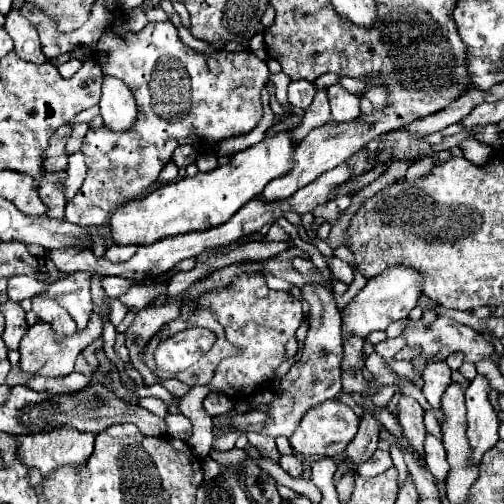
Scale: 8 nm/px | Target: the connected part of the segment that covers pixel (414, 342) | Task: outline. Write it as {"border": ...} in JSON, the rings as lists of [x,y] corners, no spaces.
{"border":[[[437,318],[429,328],[425,328],[423,324],[421,324],[421,320],[417,322],[417,324],[407,324],[407,328],[403,330],[403,334],[407,336],[407,344],[409,346],[421,346],[421,356],[419,358],[415,358],[413,362],[415,362],[415,366],[417,368],[425,368],[427,366],[427,358],[431,358],[431,356],[435,356],[435,358],[439,358],[439,360],[445,360],[449,354],[453,354],[453,352],[463,352],[465,354],[465,362],[479,362],[479,360],[483,360],[483,358],[491,358],[495,364],[499,364],[499,360],[501,360],[501,354],[497,354],[495,350],[493,350],[493,346],[479,334],[479,332],[475,332],[473,328],[469,328],[469,326],[463,326],[463,324],[457,324],[457,322],[453,322],[453,320],[449,320],[449,318]]]}

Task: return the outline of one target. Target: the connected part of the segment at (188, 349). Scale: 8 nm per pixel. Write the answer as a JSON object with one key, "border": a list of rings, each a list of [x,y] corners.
{"border":[[[185,328],[173,336],[167,336],[155,350],[157,368],[167,372],[181,372],[207,354],[213,342],[215,334],[207,328]]]}

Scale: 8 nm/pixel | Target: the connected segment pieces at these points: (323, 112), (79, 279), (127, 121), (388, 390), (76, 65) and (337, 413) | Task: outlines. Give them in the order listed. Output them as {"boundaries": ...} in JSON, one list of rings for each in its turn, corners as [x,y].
{"boundaries":[[[[326,89],[318,91],[311,106],[306,110],[301,124],[292,130],[295,144],[299,144],[314,128],[332,120]]],[[[73,272],[63,276],[59,282],[49,284],[43,294],[61,296],[61,306],[77,320],[77,328],[83,330],[93,314],[93,302],[89,292],[89,274],[87,272]]],[[[103,78],[103,96],[99,102],[101,116],[107,128],[115,132],[123,132],[133,128],[137,118],[137,106],[131,90],[117,78]]],[[[385,386],[383,390],[377,390],[377,392],[375,392],[375,404],[381,406],[381,408],[385,408],[387,402],[391,400],[391,396],[393,396],[395,392],[399,392],[397,386]]],[[[73,58],[73,60],[69,60],[69,62],[65,62],[65,64],[59,66],[59,74],[61,74],[63,78],[71,78],[71,76],[81,68],[81,66],[83,66],[83,62]]],[[[335,398],[309,410],[303,416],[301,424],[297,426],[295,434],[289,438],[289,444],[297,454],[303,454],[303,456],[337,456],[353,440],[353,436],[357,434],[357,428],[359,428],[357,414],[347,404]]]]}

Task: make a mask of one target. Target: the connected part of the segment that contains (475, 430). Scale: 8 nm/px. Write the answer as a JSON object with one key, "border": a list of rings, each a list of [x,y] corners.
{"border":[[[477,376],[471,380],[467,392],[465,392],[465,402],[467,402],[467,438],[471,446],[471,464],[479,466],[483,454],[495,446],[499,440],[497,428],[499,428],[499,418],[487,398],[489,392],[489,380],[483,376]]]}

